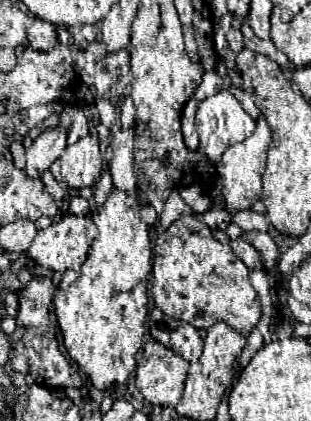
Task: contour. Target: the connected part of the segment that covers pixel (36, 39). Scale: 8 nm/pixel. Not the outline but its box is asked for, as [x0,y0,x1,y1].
[27,19,57,51]

